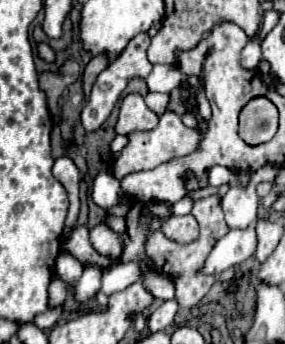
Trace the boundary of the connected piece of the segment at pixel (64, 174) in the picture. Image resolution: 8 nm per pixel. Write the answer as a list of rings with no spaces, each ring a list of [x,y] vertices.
[[[64,155],[64,157],[60,157],[60,159],[54,161],[52,175],[64,185],[64,189],[68,191],[68,197],[70,197],[70,211],[68,211],[66,229],[64,229],[64,235],[68,235],[72,231],[72,227],[76,225],[76,217],[78,217],[78,209],[80,209],[80,201],[78,201],[80,173],[78,173],[74,161],[68,155]]]

